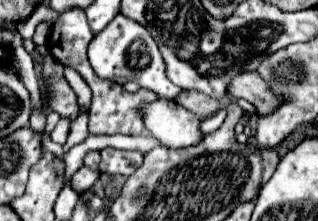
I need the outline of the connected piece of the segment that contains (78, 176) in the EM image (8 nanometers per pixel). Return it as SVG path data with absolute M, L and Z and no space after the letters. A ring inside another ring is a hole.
M82 166L82 168L74 174L74 178L72 178L72 186L74 186L74 190L80 194L80 192L90 190L98 178L100 178L100 172L98 172L98 170L88 168L88 166Z

